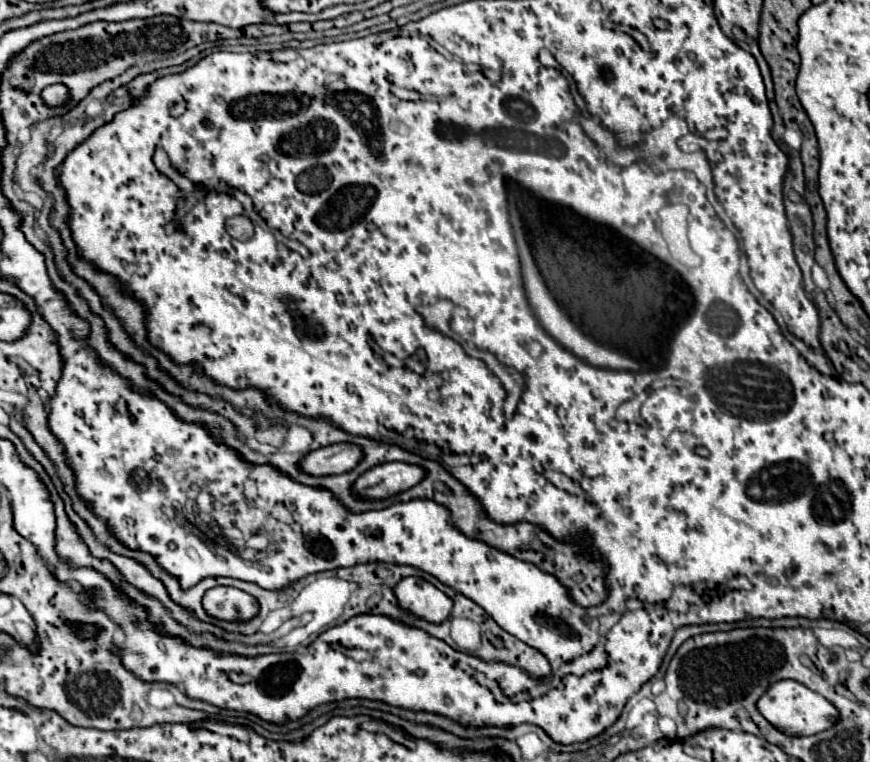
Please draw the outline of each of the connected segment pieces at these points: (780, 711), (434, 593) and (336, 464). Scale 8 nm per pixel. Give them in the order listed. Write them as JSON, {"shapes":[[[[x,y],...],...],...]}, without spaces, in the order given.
{"shapes":[[[[782,679],[772,683],[770,689],[758,699],[756,705],[758,705],[758,711],[764,715],[764,719],[768,719],[776,729],[788,735],[814,735],[832,727],[838,719],[838,711],[830,701],[826,701],[820,693],[808,689],[806,685],[794,679]]],[[[406,577],[396,585],[396,599],[402,609],[408,609],[426,621],[442,623],[450,617],[452,599],[422,577]]],[[[334,443],[316,451],[310,451],[302,461],[302,469],[310,475],[340,475],[346,473],[350,469],[354,469],[354,465],[358,465],[358,461],[364,459],[364,453],[358,445],[354,443]]]]}

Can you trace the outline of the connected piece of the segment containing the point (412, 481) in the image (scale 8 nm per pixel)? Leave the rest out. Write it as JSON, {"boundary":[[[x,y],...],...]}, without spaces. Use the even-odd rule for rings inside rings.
{"boundary":[[[402,461],[382,463],[358,477],[358,481],[354,483],[354,493],[368,499],[384,499],[414,487],[424,477],[426,469],[422,469],[420,465],[410,465]]]}

